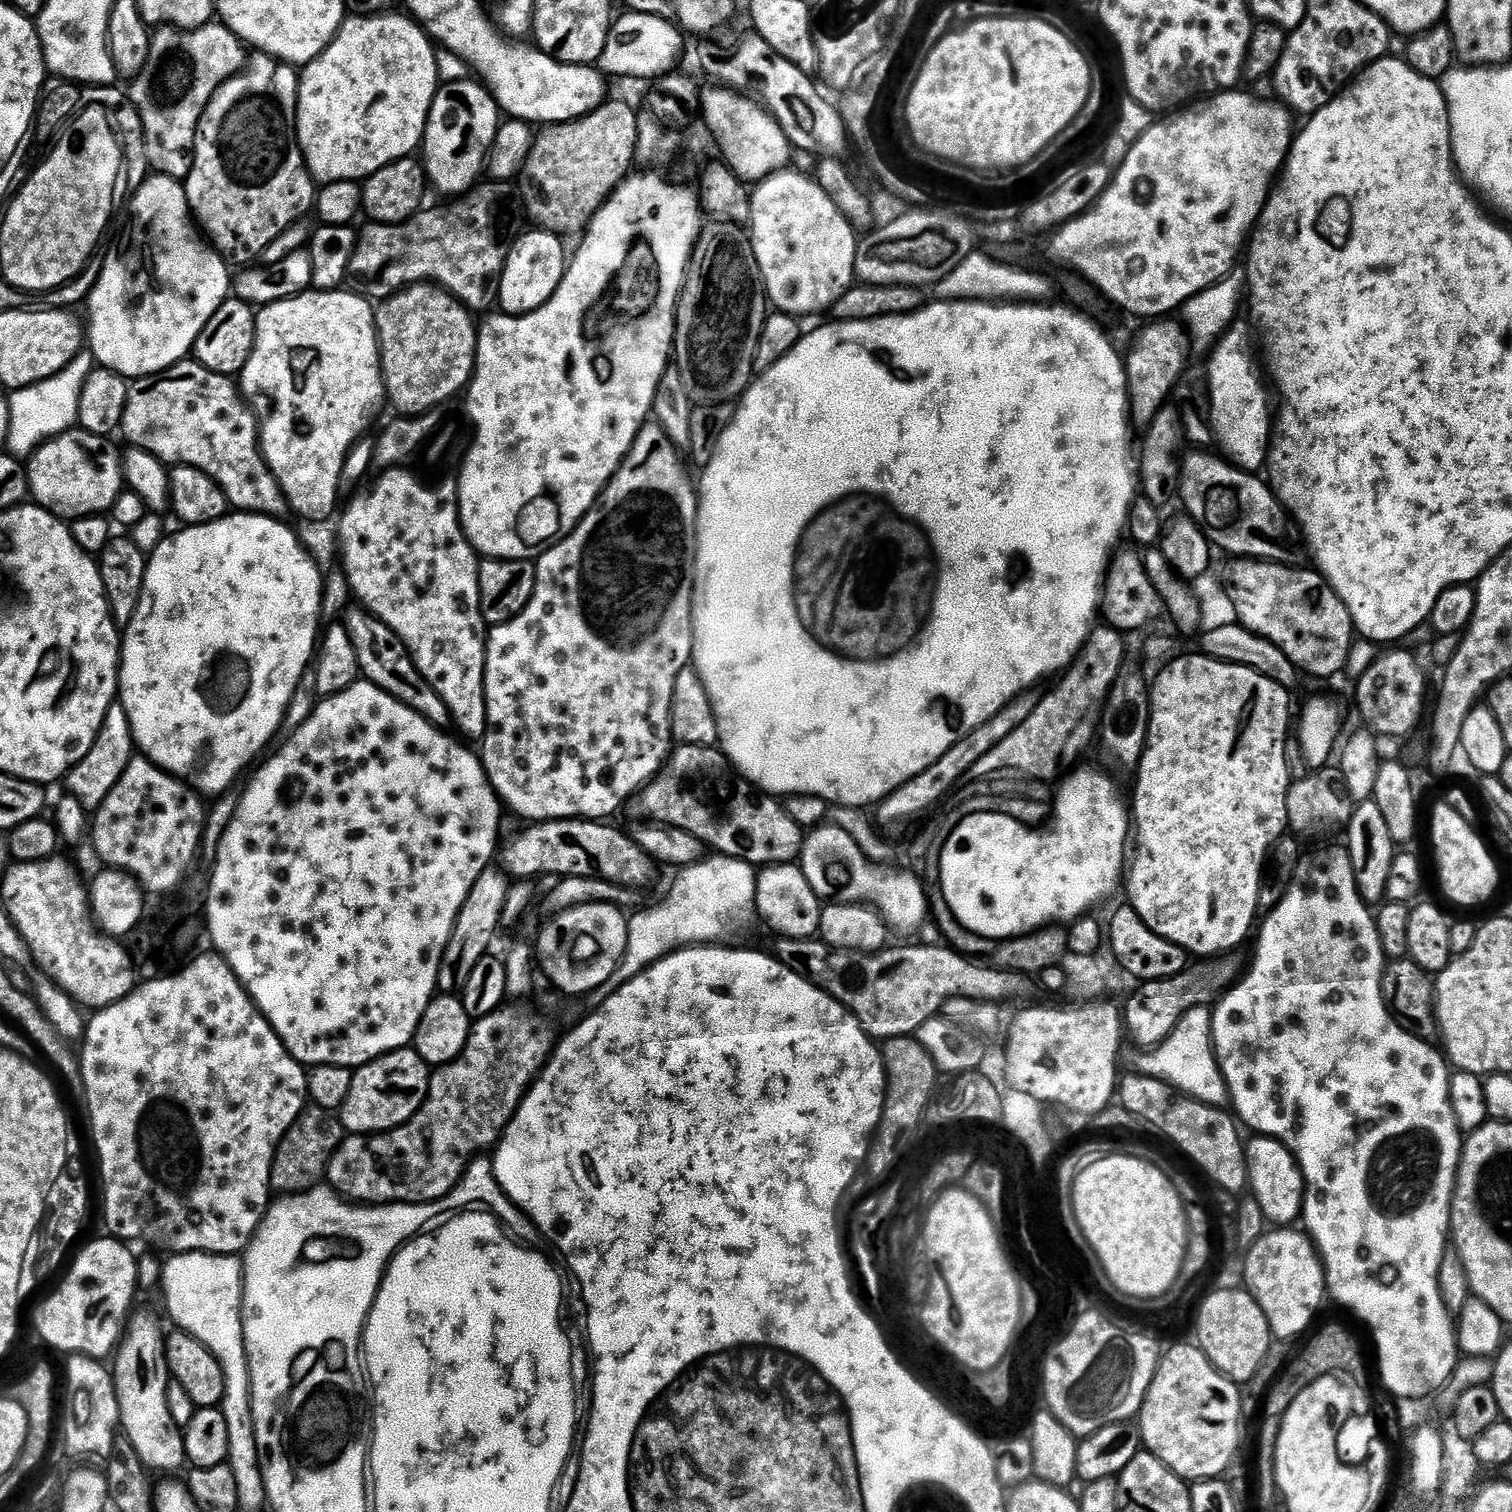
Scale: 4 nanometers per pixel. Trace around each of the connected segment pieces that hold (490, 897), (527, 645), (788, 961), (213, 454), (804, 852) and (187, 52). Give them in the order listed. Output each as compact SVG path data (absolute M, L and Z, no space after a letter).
M490 866L474 882L466 902L456 919L456 925L452 931L450 942L444 951L444 957L438 970L436 987L441 993L456 994L466 986L466 978L470 978L470 970L478 966L478 962L483 956L489 955L492 939L500 928L500 915L502 906L506 902L506 894L510 880L503 871Z
M649 422L636 435L634 446L620 463L619 470L596 500L596 504L581 518L576 529L555 544L543 549L536 566L536 585L530 602L510 622L495 625L486 636L486 666L484 693L488 728L482 741L482 763L496 795L524 819L541 820L594 820L607 821L632 795L639 793L656 779L673 747L672 699L678 674L689 667L692 659L692 591L696 565L696 505L698 492L680 469L680 455L659 424Z
M785 936L779 941L780 949L774 952L776 959L781 960L790 970L794 970L794 974L799 976L807 976L812 983L817 984L818 987L823 990L823 992L829 992L832 997L838 1001L838 1003L843 1004L853 1016L856 1017L856 1021L863 1026L865 1032L872 1037L873 1040L877 1042L883 1042L886 1040L893 1040L899 1036L910 1036L916 1033L916 1031L926 1023L926 1021L932 1019L933 1016L937 1015L943 1009L944 1003L948 1001L953 996L968 996L971 1000L987 1000L989 1002L1001 1002L1008 996L1008 992L1012 992L1016 988L1017 977L1015 975L1009 974L1007 971L998 969L993 966L989 966L984 962L977 962L975 959L969 958L967 956L960 955L959 952L947 947L925 947L925 946L915 946L916 948L892 948L893 946L885 946L878 952L855 952L850 948L832 948L831 945L827 944L825 940L819 938L798 938Z
M185 358L165 372L140 376L128 385L126 410L122 432L128 435L128 444L146 450L168 466L189 464L206 473L226 494L229 505L241 512L258 512L262 516L283 517L289 511L284 491L264 461L260 451L258 420L253 409L242 399L242 393L229 377L211 372L195 359Z
M825 822L809 829L805 833L804 842L798 857L798 866L806 874L811 889L817 897L824 902L831 903L861 903L871 904L891 927L918 928L926 920L927 900L924 894L924 885L915 874L904 874L902 872L890 872L888 868L882 867L869 860L860 852L858 844L854 842L850 834L834 823Z
M222 22L193 29L160 26L151 33L148 57L144 67L135 73L136 81L126 88L126 96L142 118L146 158L153 173L181 182L187 180L196 128L204 108L220 85L245 63L245 45Z

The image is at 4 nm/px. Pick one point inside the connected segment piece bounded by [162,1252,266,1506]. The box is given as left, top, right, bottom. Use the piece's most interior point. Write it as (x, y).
(204, 1292)

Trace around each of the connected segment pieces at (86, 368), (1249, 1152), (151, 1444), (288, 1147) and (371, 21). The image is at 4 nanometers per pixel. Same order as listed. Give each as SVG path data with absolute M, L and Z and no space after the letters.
M82 350L60 372L34 382L25 388L15 389L8 396L8 443L7 451L17 458L31 457L40 445L69 431L80 418L80 394L94 361L91 351Z
M1259 1134L1253 1135L1247 1141L1244 1149L1244 1161L1248 1163L1248 1183L1250 1185L1250 1196L1258 1202L1258 1206L1262 1208L1262 1214L1265 1221L1272 1226L1292 1226L1301 1219L1304 1211L1304 1193L1306 1185L1304 1175L1300 1173L1300 1165L1296 1163L1296 1157L1293 1156L1291 1150L1282 1142L1272 1140L1268 1136Z
M133 1315L124 1338L114 1353L114 1379L120 1407L120 1427L123 1435L134 1446L134 1450L138 1450L138 1458L142 1458L145 1469L153 1473L176 1472L186 1464L183 1431L174 1422L174 1418L170 1418L170 1377L168 1363L164 1357L164 1341L165 1337L162 1332L160 1336L159 1326L150 1317Z
M305 1107L294 1126L276 1147L272 1163L272 1191L276 1194L308 1192L317 1187L328 1175L328 1164L345 1138L344 1124L336 1112L324 1108Z
M352 14L345 19L336 31L336 37L328 44L328 49L318 58L314 58L309 64L303 65L299 73L300 85L298 86L298 106L296 107L296 141L300 143L300 149L304 155L304 165L308 173L317 185L323 186L330 182L342 182L343 180L354 180L363 182L373 176L382 166L386 166L395 160L402 160L413 155L412 152L421 147L424 131L428 125L430 106L436 97L436 90L442 81L438 74L438 62L436 61L437 49L427 32L407 15L384 16L385 14Z

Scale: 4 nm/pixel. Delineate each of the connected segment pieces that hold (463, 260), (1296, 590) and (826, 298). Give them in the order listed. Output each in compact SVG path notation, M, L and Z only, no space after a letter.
M485 182L477 183L471 192L465 192L462 198L453 199L445 208L440 208L437 212L427 212L421 210L416 215L411 216L409 220L405 220L403 224L378 224L375 222L365 223L365 228L359 229L356 237L356 249L354 250L354 258L350 258L350 266L348 267L348 280L351 287L359 292L361 296L372 302L383 302L390 296L395 296L397 292L413 285L431 282L433 285L439 286L444 291L449 292L455 300L460 301L465 308L473 313L479 314L483 308L488 308L497 303L500 295L500 279L504 273L504 263L508 261L508 249L514 240L514 231L508 223L512 220L512 187L508 182Z
M1236 558L1231 561L1232 569L1226 576L1230 585L1230 595L1237 608L1237 618L1253 634L1273 643L1278 650L1286 654L1301 673L1309 672L1312 676L1336 676L1345 671L1347 656L1354 643L1354 629L1350 610L1338 598L1338 594L1320 575L1319 571L1308 566L1289 566L1270 560Z
M777 170L769 173L751 189L752 219L750 239L758 262L762 287L773 309L804 318L807 312L829 309L847 288L852 287L856 275L856 245L858 235L853 221L847 220L834 202L811 175Z

